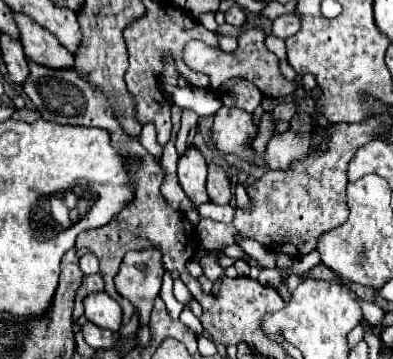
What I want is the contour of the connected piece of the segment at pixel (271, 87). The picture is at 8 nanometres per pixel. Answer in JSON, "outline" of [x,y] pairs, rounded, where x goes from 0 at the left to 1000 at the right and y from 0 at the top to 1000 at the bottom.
{"outline":[[[644,78],[644,84],[623,84],[613,89],[608,100],[608,134],[588,150],[567,145],[567,139],[547,139],[547,134],[532,134],[522,128],[517,117],[506,111],[486,111],[476,128],[471,128],[471,178],[486,189],[486,195],[501,195],[501,201],[522,201],[532,217],[537,217],[537,245],[552,251],[573,223],[583,217],[628,217],[634,228],[644,228],[654,245],[664,245],[664,256],[674,267],[695,267],[695,273],[725,273],[725,267],[740,267],[761,234],[756,228],[735,228],[720,217],[720,206],[710,201],[710,167],[695,145],[684,145],[669,123],[674,111],[674,89],[664,78]]]}

